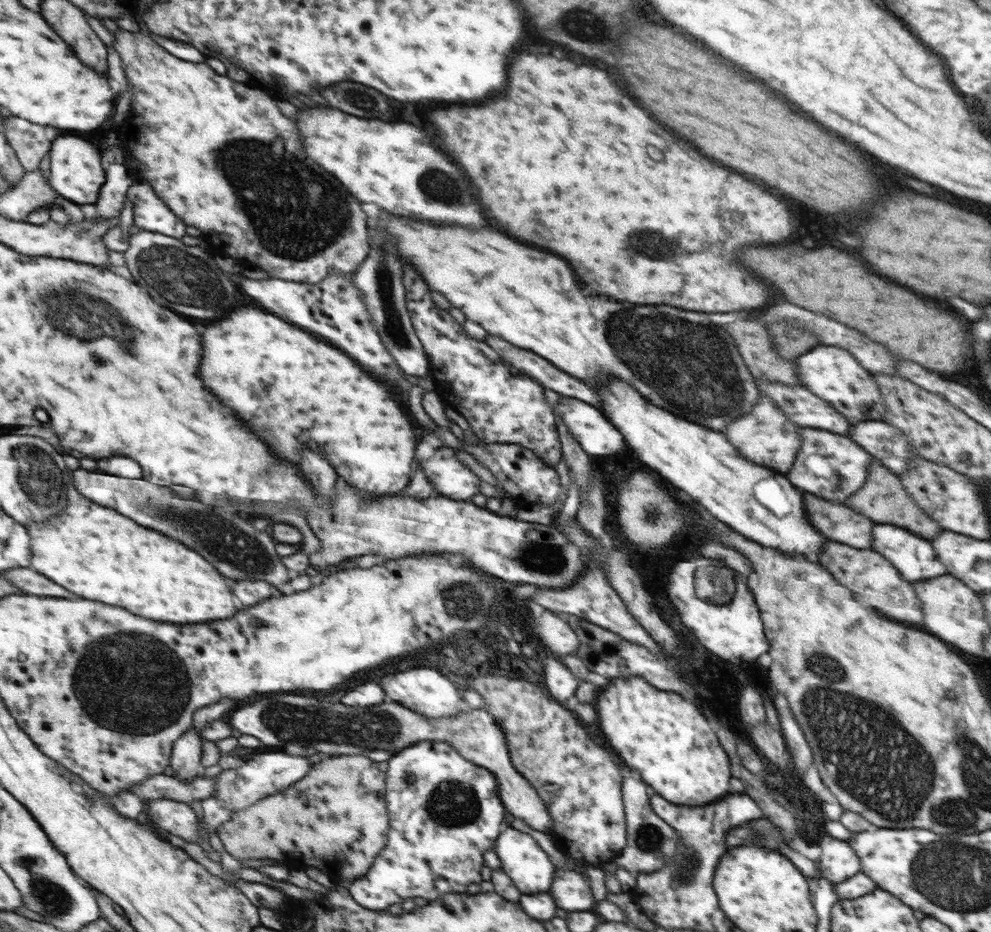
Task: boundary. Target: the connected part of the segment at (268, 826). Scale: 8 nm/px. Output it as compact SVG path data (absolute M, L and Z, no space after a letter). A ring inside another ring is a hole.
M355 754L352 756L336 756L336 758L329 758L324 761L320 761L302 780L296 784L280 791L279 793L272 794L266 799L262 799L256 804L248 807L247 810L241 812L235 812L234 819L231 822L226 822L218 831L226 851L237 858L238 860L250 860L250 859L265 859L273 858L274 860L283 861L286 865L289 865L294 870L305 870L310 867L316 867L325 872L335 884L340 881L347 880L355 883L358 878L364 878L369 873L370 868L374 866L374 858L378 856L380 850L387 844L388 834L388 814L387 814L387 802L384 800L384 794L386 794L386 774L378 770L378 764L374 759L366 757L366 755Z

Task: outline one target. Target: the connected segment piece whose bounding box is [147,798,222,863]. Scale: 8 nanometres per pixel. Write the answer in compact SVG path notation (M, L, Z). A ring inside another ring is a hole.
M171 798L152 799L147 801L147 813L154 823L177 835L189 843L195 843L211 854L211 859L221 862L220 853L210 846L209 840L203 838L203 826L196 810L190 803L180 802Z

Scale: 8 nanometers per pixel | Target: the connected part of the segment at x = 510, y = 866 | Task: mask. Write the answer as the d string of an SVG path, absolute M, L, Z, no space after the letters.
M506 828L502 832L502 838L498 838L498 846L493 850L498 854L502 862L502 870L512 878L512 882L518 886L522 894L536 894L536 892L546 892L552 886L554 880L554 864L550 862L548 854L538 846L538 842L530 836L529 832L518 832L514 828Z

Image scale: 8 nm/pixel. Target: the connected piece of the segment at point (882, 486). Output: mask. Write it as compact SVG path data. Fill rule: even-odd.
M876 460L869 466L868 480L862 486L862 490L858 490L858 494L854 494L854 498L850 498L846 506L854 506L854 510L862 510L862 514L874 518L874 522L894 524L905 527L906 530L914 530L914 534L922 534L922 538L936 538L942 532L942 526L914 501L901 482L900 476Z

